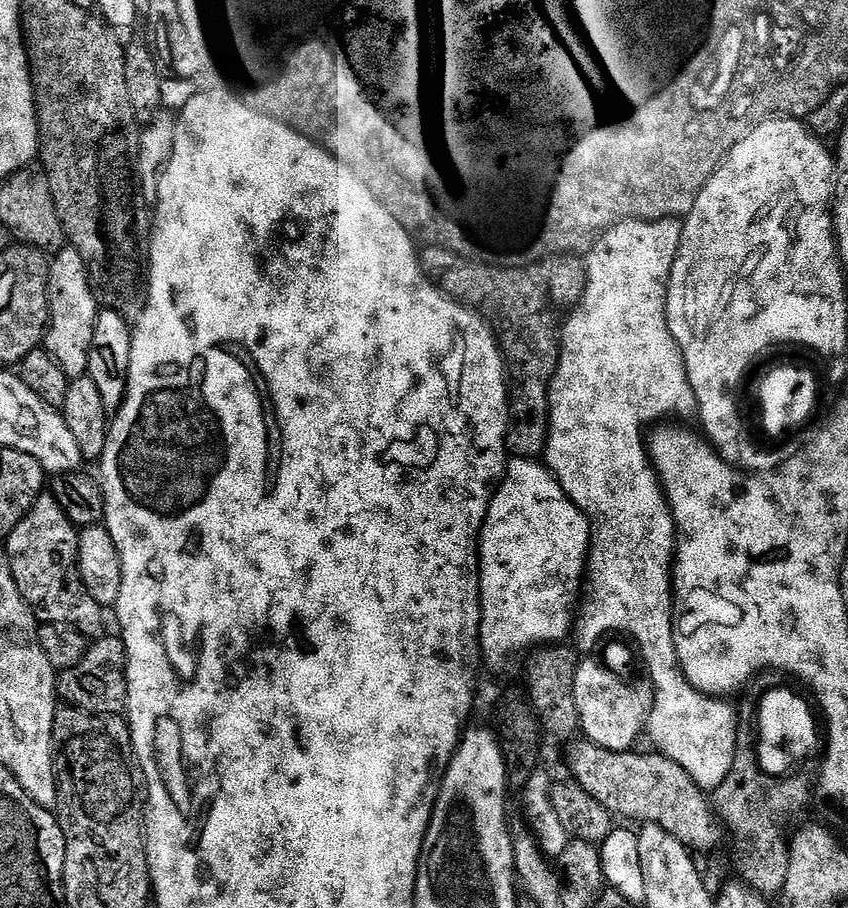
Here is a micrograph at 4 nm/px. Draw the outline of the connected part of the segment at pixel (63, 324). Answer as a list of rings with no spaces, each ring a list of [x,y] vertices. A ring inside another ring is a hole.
[[[65,246],[51,257],[48,269],[48,306],[50,315],[46,333],[47,352],[58,361],[68,377],[85,375],[88,371],[88,359],[92,357],[98,305],[84,256],[74,247]]]

